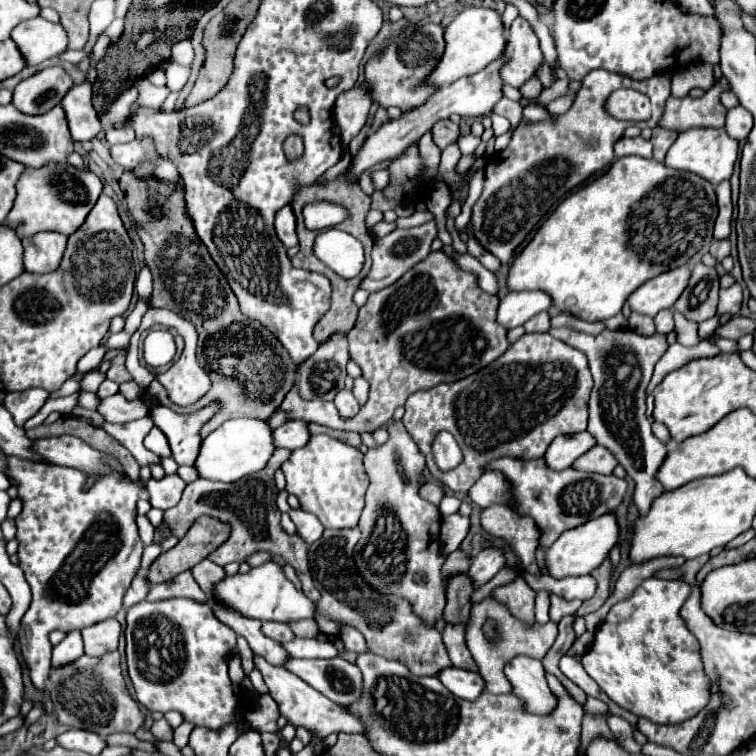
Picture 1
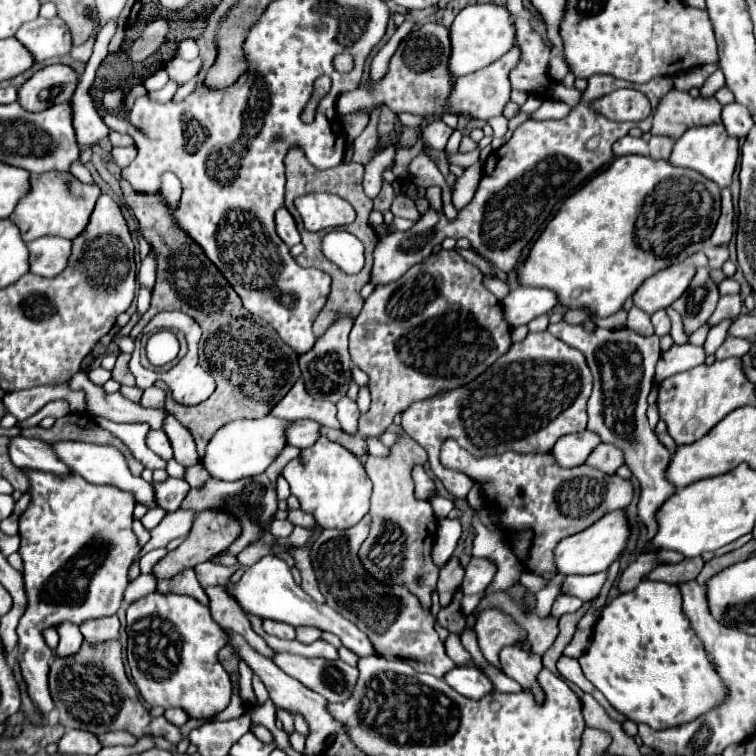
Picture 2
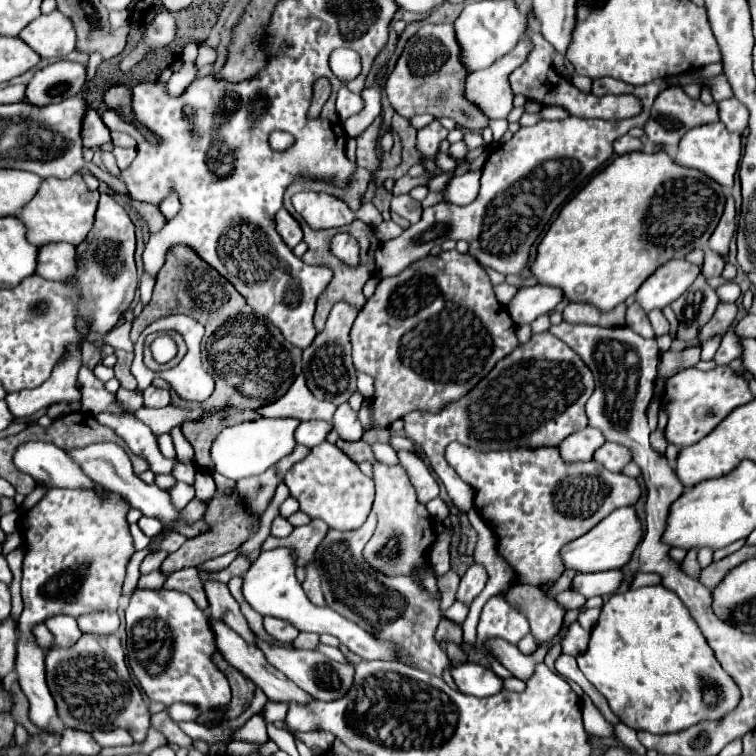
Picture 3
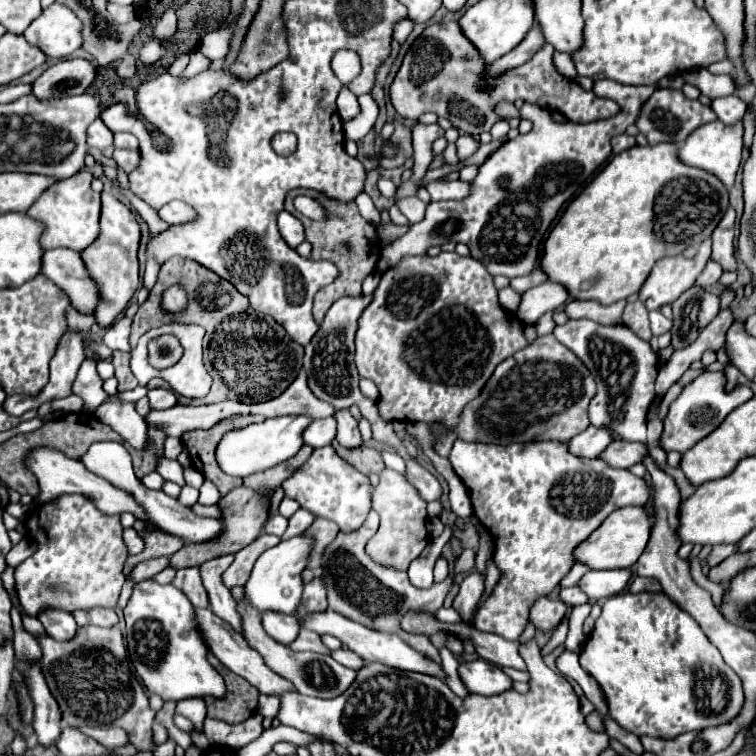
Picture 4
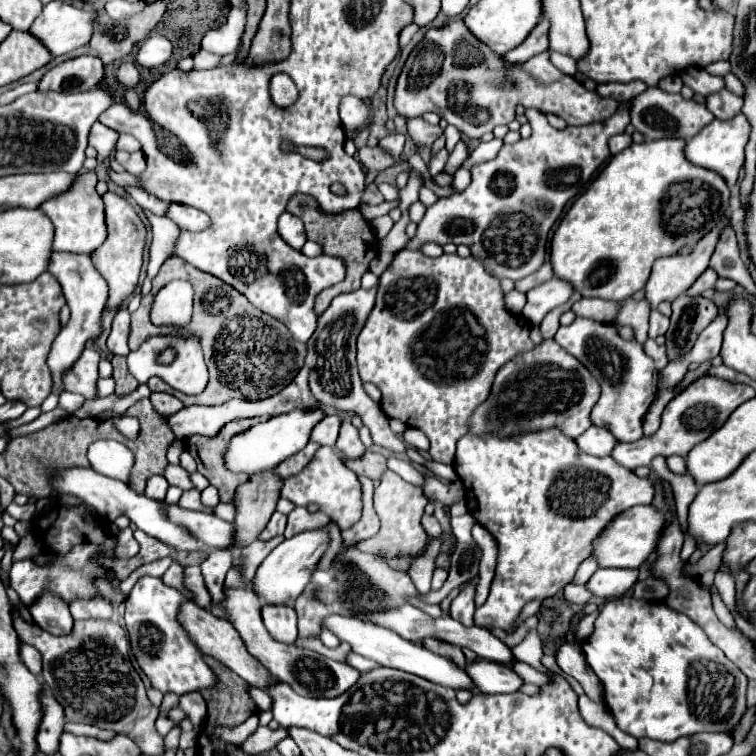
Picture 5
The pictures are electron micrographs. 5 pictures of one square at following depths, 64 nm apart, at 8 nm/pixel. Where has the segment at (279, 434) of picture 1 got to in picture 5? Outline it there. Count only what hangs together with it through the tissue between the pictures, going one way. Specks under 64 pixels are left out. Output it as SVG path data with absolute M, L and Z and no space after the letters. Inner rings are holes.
M326 415L312 430L310 440L320 444L320 446L334 446L336 438L338 438L338 430L342 424L341 418L336 415Z

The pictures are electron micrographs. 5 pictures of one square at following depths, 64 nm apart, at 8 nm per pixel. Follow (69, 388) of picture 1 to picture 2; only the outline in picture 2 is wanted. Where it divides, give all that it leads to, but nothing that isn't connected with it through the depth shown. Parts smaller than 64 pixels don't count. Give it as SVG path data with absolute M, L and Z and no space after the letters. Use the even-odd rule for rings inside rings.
M78 372L70 378L68 386L72 390L86 392L85 411L94 416L108 418L112 422L148 422L150 428L160 428L160 418L164 418L164 410L148 410L136 402L126 400L120 392L104 394L100 386L94 386L86 372Z

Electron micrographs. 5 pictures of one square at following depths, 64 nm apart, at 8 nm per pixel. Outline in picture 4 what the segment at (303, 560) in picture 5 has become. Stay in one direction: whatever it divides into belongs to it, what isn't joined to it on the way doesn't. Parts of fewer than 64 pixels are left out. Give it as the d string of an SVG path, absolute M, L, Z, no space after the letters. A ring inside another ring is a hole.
M294 536L290 540L282 540L278 546L266 550L254 564L252 574L244 586L244 594L248 602L258 610L258 612L280 612L288 614L300 620L298 608L302 602L302 578L300 572L306 566L306 558L310 552L312 540L306 536Z

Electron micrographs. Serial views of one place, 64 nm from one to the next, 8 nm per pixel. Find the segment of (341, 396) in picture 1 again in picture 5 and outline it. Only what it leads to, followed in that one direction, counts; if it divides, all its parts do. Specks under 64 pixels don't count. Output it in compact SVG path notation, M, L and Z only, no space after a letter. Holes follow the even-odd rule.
M344 420L342 426L340 426L340 434L338 434L338 440L336 440L336 450L344 452L350 458L360 458L366 452L366 446L358 438L358 428L350 420Z

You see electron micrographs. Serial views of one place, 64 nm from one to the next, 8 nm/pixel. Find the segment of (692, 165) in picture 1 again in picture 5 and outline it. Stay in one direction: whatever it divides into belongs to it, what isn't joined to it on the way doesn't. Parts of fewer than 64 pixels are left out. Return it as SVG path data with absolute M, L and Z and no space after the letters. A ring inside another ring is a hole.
M738 114L736 118L724 122L724 120L714 120L708 126L704 126L694 138L690 138L686 142L684 154L686 160L690 160L692 164L700 166L700 168L708 168L712 172L718 172L728 186L734 186L734 182L738 180L740 168L744 164L744 146L748 142L748 134L750 134L750 126L748 120L744 118L744 114Z

